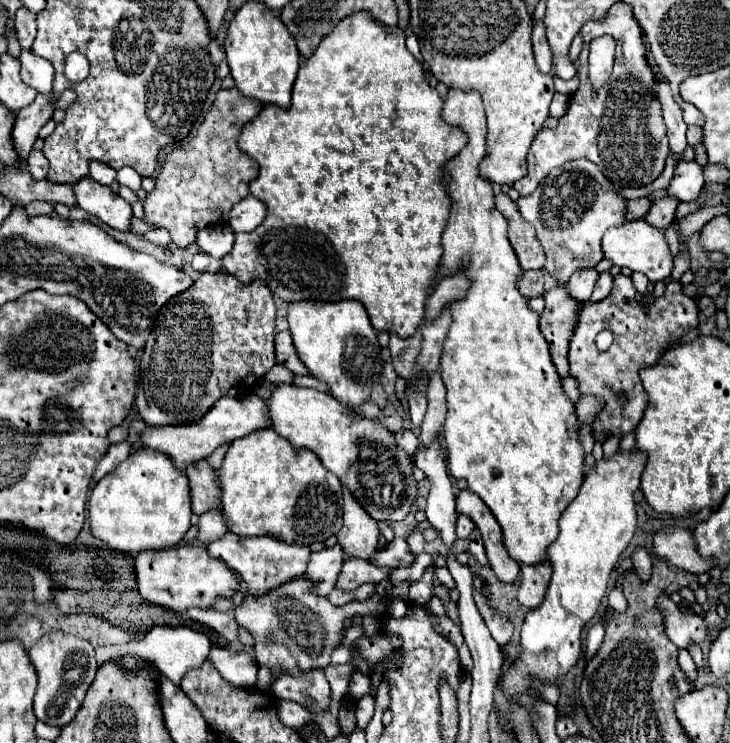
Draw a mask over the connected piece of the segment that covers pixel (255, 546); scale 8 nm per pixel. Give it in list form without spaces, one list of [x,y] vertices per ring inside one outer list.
[[[225,533],[221,539],[211,541],[207,545],[207,551],[211,557],[217,557],[227,563],[229,569],[241,573],[241,577],[247,583],[249,593],[253,595],[263,595],[271,591],[273,587],[279,587],[281,583],[303,575],[307,569],[307,561],[311,555],[309,547],[297,547],[297,545],[287,545],[285,541],[275,541],[273,537],[253,537],[253,539],[241,539],[233,533]]]

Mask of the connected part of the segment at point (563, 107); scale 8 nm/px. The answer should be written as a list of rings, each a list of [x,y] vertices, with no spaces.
[[[555,93],[553,95],[553,101],[551,101],[551,117],[559,119],[565,115],[569,107],[569,95],[563,95],[563,93]]]

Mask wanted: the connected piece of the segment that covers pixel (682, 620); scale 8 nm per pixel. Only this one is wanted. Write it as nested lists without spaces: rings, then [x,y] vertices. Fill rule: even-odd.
[[[661,593],[657,597],[657,605],[659,605],[659,611],[663,613],[663,625],[665,625],[665,633],[667,637],[681,649],[687,649],[687,645],[691,641],[695,643],[701,643],[705,639],[705,631],[707,631],[707,625],[705,625],[705,619],[697,613],[685,617],[681,615],[679,607],[669,599],[667,593]]]

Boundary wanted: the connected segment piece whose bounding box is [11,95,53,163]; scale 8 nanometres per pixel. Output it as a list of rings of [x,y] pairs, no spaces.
[[[37,95],[31,105],[23,107],[23,111],[17,113],[15,125],[11,131],[11,139],[13,139],[13,147],[15,147],[21,163],[27,161],[27,157],[33,149],[33,143],[39,135],[39,129],[51,119],[51,115],[53,115],[53,109],[45,95]]]

